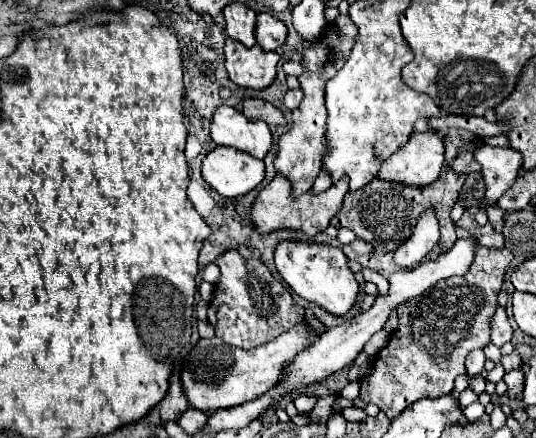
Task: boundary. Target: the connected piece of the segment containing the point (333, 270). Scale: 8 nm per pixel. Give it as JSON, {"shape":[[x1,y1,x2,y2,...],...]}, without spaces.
{"shape":[[284,239,276,245,274,251,274,265,282,279,290,285,290,289,324,307,332,315,344,315,352,309,356,295,358,295,358,283,354,279,354,273,350,271,346,263,346,255,340,247,334,245,318,245,318,243,304,243,296,239]]}

